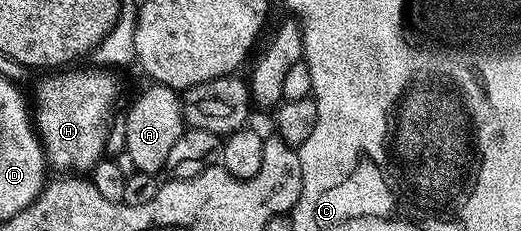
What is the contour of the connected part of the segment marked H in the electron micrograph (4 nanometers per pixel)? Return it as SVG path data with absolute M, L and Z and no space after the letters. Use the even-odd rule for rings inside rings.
M61 69L56 73L49 73L46 79L41 79L37 83L37 113L35 109L35 128L40 136L41 148L50 168L58 167L61 173L89 173L92 172L95 164L101 162L105 151L105 138L108 137L109 131L104 127L104 123L108 121L109 114L113 111L113 106L117 103L117 83L108 75L110 73L105 69L97 69L99 71L73 71L77 69Z

